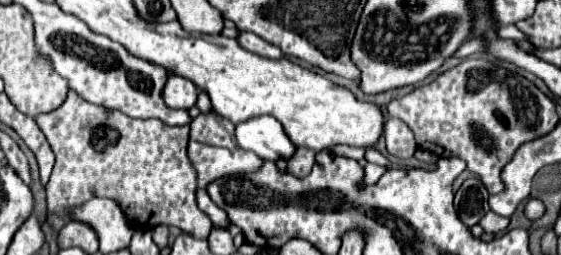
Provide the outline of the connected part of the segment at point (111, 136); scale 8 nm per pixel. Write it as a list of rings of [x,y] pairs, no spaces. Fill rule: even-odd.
[[[72,89],[66,101],[50,113],[36,117],[40,131],[46,135],[56,163],[46,185],[46,223],[52,229],[62,229],[70,221],[70,211],[84,205],[92,197],[114,199],[134,229],[152,229],[156,225],[174,225],[196,239],[206,239],[212,231],[212,221],[196,205],[196,169],[188,157],[188,127],[170,127],[158,119],[132,119],[120,111],[84,101]]]

